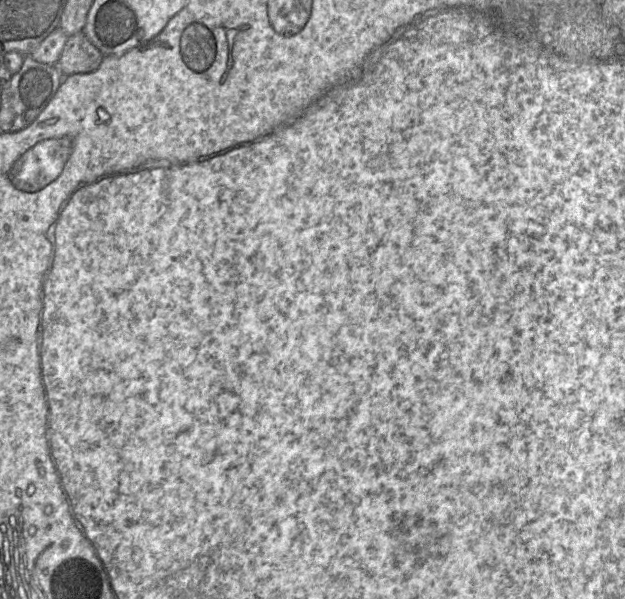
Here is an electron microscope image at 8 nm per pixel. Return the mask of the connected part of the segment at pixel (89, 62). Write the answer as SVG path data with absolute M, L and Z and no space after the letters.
M80 31L67 38L57 67L63 76L89 73L99 67L103 58L102 52Z

